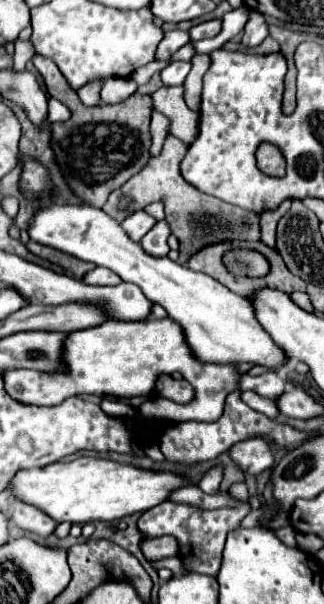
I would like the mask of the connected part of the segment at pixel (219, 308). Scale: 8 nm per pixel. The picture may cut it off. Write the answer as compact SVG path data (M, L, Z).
M49 205L39 209L29 227L29 237L81 261L115 271L123 281L141 287L145 297L165 307L183 331L195 357L205 363L255 363L265 367L285 365L285 353L257 323L253 307L245 297L231 293L225 285L205 273L183 267L169 257L151 257L139 243L125 235L123 227L103 209L91 205Z

